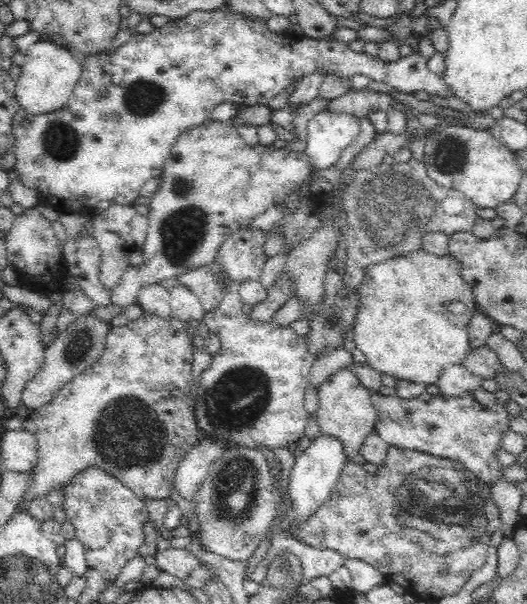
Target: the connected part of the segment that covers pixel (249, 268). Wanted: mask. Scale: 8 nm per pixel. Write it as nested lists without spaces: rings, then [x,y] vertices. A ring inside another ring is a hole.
[[[239,228],[236,233],[230,234],[223,241],[216,258],[219,259],[219,263],[225,265],[227,273],[231,274],[231,277],[237,281],[237,284],[245,279],[255,280],[258,278],[260,270],[267,260],[267,257],[263,255],[263,245],[265,242],[264,233],[261,230]]]

